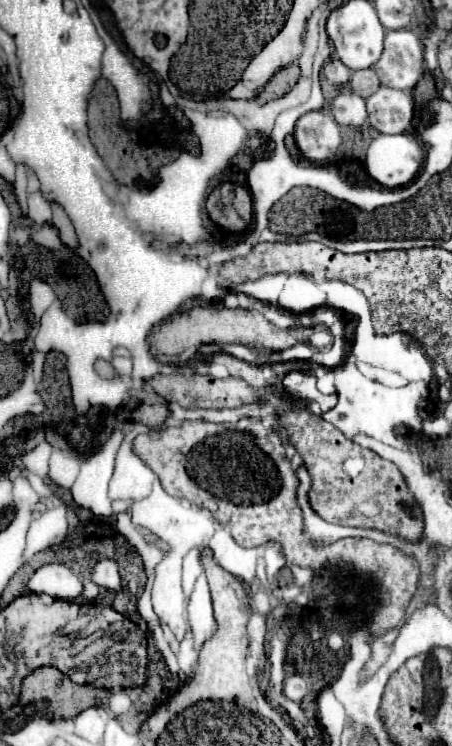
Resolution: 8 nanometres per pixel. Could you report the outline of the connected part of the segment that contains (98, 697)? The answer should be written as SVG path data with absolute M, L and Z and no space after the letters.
M41 667L39 671L35 671L35 673L31 673L29 677L23 679L19 703L21 705L29 705L33 701L41 701L43 699L43 701L49 703L49 711L55 717L59 717L59 719L73 719L75 715L79 715L87 707L93 707L93 705L107 707L111 695L113 695L113 691L109 691L109 689L97 689L97 687L91 687L91 685L75 685L73 681L69 681L67 675L63 675L55 667Z

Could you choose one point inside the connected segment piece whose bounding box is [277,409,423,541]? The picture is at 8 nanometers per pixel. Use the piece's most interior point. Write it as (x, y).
(353, 486)

